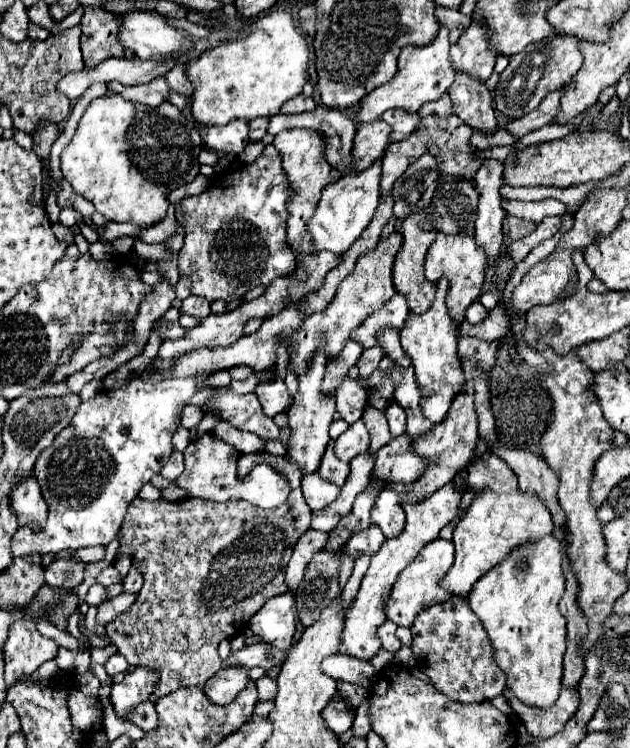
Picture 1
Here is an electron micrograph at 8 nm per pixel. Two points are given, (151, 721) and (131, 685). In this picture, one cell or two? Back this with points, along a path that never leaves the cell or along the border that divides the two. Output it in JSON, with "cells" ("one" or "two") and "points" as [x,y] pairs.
{"cells":"two","points":[[126,720],[135,707],[149,699]]}

